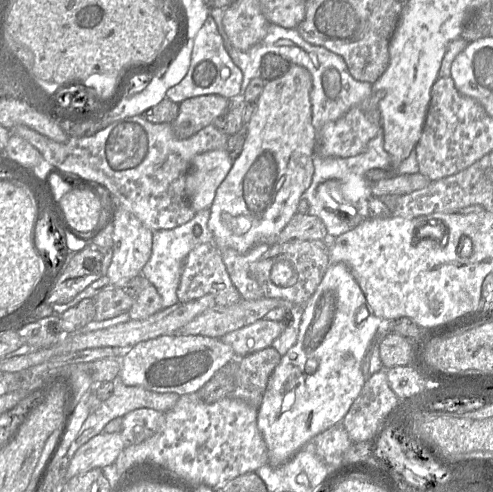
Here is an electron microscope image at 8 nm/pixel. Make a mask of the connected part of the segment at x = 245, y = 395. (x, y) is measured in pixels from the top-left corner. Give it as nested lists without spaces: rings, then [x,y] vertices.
[[[272,347],[251,353],[243,357],[236,355],[231,361],[237,365],[236,389],[232,398],[259,409],[271,374],[280,363],[281,355]]]

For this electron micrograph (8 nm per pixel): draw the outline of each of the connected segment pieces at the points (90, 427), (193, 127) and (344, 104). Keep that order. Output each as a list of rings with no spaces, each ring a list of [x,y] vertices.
[[[118,374],[113,380],[112,395],[102,401],[100,407],[89,414],[76,439],[66,454],[71,460],[75,452],[91,438],[103,432],[105,426],[117,417],[138,408],[152,408],[161,412],[171,410],[181,395],[176,393],[160,393],[146,390],[139,386],[128,386]]]
[[[201,95],[186,99],[179,104],[178,115],[171,126],[178,139],[186,139],[226,114],[230,100],[217,95]]]
[[[210,8],[210,16],[217,24],[218,32],[223,38],[224,45],[234,64],[242,71],[243,79],[240,93],[244,95],[250,81],[259,76],[260,65],[263,56],[267,53],[275,53],[290,62],[306,68],[312,78],[310,92],[312,124],[318,132],[324,124],[334,121],[345,115],[352,107],[361,104],[372,96],[372,83],[356,80],[348,71],[342,57],[305,41],[296,28],[284,28],[276,24],[268,25],[268,32],[259,42],[247,51],[239,51],[234,48],[223,28],[223,16],[226,8]]]

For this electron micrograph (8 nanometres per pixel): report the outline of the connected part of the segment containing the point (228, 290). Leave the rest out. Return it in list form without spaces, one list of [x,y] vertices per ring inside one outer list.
[[[203,243],[189,252],[177,289],[179,303],[212,295],[218,306],[233,305],[241,297],[233,286],[220,249],[213,243]]]

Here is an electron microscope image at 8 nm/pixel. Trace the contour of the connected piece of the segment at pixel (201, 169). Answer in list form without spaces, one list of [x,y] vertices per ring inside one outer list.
[[[225,149],[207,151],[193,158],[186,177],[186,195],[195,212],[210,209],[216,191],[231,170],[233,162]]]

